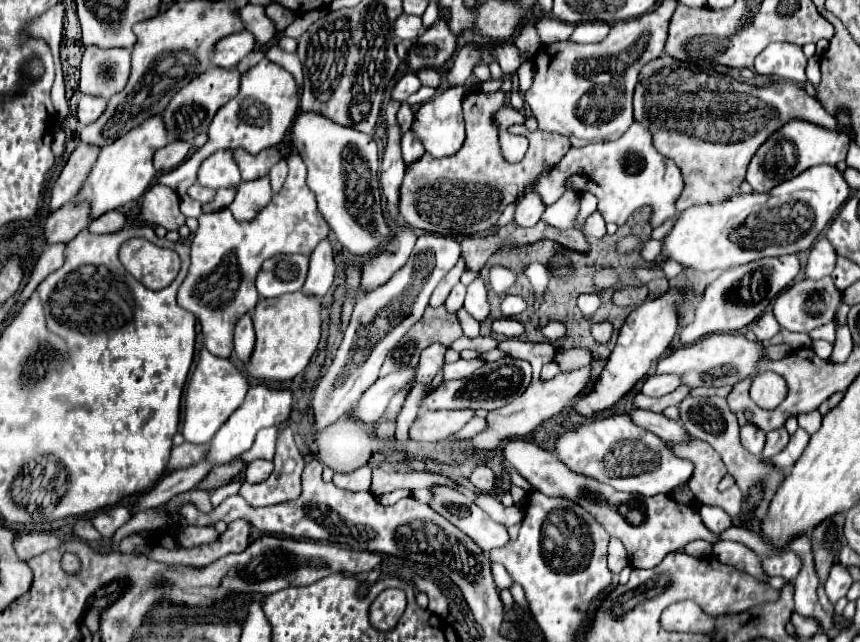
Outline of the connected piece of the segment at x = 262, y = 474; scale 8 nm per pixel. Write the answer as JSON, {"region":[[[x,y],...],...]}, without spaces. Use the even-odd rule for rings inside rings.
{"region":[[[257,459],[253,463],[249,463],[249,467],[245,469],[245,481],[247,483],[261,483],[269,477],[269,473],[273,471],[273,463],[271,461],[263,461]]]}

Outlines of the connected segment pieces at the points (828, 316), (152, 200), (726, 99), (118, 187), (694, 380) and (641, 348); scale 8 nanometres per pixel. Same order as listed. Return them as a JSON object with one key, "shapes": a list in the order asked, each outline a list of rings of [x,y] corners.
{"shapes":[[[[825,277],[819,281],[801,279],[801,281],[791,283],[787,289],[783,289],[779,293],[777,301],[773,303],[773,313],[783,329],[797,331],[797,333],[809,333],[809,331],[829,323],[835,317],[839,303],[841,303],[841,291],[833,285],[831,277]]],[[[155,183],[143,197],[139,221],[145,225],[179,229],[185,223],[185,215],[179,211],[179,195],[173,189]]],[[[661,55],[653,61],[649,61],[641,73],[641,83],[635,87],[633,107],[635,107],[635,119],[641,121],[651,133],[653,143],[659,153],[673,159],[675,165],[681,169],[685,187],[681,197],[677,199],[677,211],[683,211],[691,205],[705,205],[715,201],[727,201],[729,197],[739,193],[739,185],[745,181],[747,165],[753,157],[753,153],[759,149],[759,145],[781,125],[785,125],[793,117],[803,117],[811,123],[817,123],[827,129],[837,129],[837,121],[815,101],[811,95],[807,95],[799,85],[779,81],[773,85],[747,85],[741,81],[735,81],[729,75],[723,75],[715,69],[701,69],[697,65],[687,65],[683,61],[677,61],[673,57]]],[[[149,117],[137,129],[131,129],[125,137],[113,141],[105,149],[101,149],[89,177],[85,179],[81,191],[77,193],[77,203],[89,203],[91,215],[89,219],[97,219],[107,211],[113,211],[129,201],[139,199],[153,183],[157,171],[153,167],[153,153],[167,145],[165,125],[161,117]]],[[[715,333],[695,341],[693,345],[679,347],[671,355],[663,357],[657,363],[657,373],[679,373],[683,377],[683,383],[691,387],[699,387],[699,385],[721,387],[721,385],[737,383],[745,375],[753,373],[761,357],[763,357],[761,343],[753,343],[741,333]]],[[[669,289],[665,295],[653,299],[653,301],[645,301],[643,305],[639,305],[623,323],[621,331],[619,331],[619,339],[607,359],[605,369],[601,371],[601,377],[595,381],[593,389],[581,397],[575,403],[575,413],[579,413],[581,417],[593,417],[599,411],[607,411],[611,409],[623,395],[627,395],[639,379],[643,379],[651,365],[665,353],[665,349],[669,347],[671,339],[675,337],[677,331],[677,307],[683,301],[683,293],[679,289]]]]}

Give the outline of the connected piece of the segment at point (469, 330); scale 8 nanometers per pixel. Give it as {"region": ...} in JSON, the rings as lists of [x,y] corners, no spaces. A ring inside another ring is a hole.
{"region":[[[461,307],[461,309],[457,311],[457,317],[459,317],[459,323],[461,323],[463,333],[465,333],[467,337],[477,337],[477,335],[479,335],[479,321],[477,321],[475,317],[471,317],[465,307]]]}

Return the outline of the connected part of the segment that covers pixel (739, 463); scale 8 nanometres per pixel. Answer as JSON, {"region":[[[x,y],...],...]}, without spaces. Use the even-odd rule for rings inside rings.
{"region":[[[687,397],[679,405],[679,413],[681,413],[683,427],[693,437],[697,437],[701,441],[707,441],[723,457],[723,463],[727,465],[727,471],[735,477],[735,481],[737,481],[737,485],[743,493],[749,493],[749,487],[753,487],[753,485],[763,485],[765,487],[765,501],[763,501],[761,509],[757,511],[757,517],[761,517],[765,513],[775,489],[781,485],[783,477],[781,477],[781,473],[773,471],[763,461],[759,461],[759,457],[755,457],[747,449],[743,449],[743,445],[739,441],[739,423],[737,423],[735,413],[731,413],[731,409],[727,405],[727,399],[725,397]]]}

